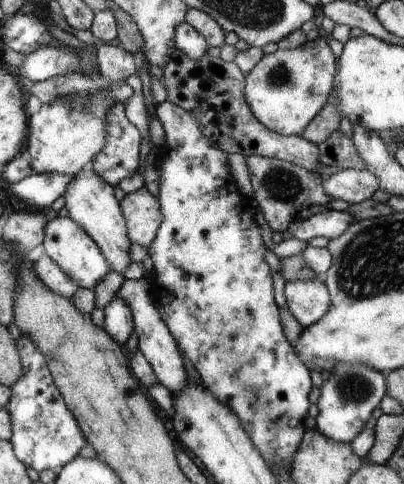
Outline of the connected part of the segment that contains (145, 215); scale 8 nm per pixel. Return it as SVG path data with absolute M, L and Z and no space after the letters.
M147 186L126 193L120 207L124 212L128 235L132 243L148 248L159 233L164 221L160 199L152 195Z

